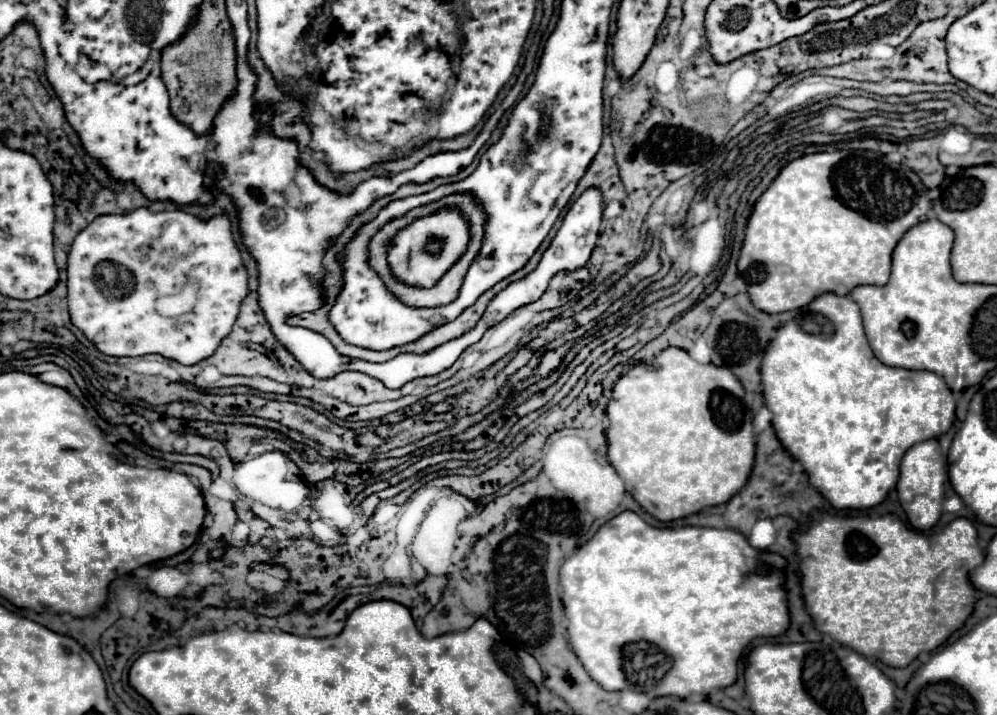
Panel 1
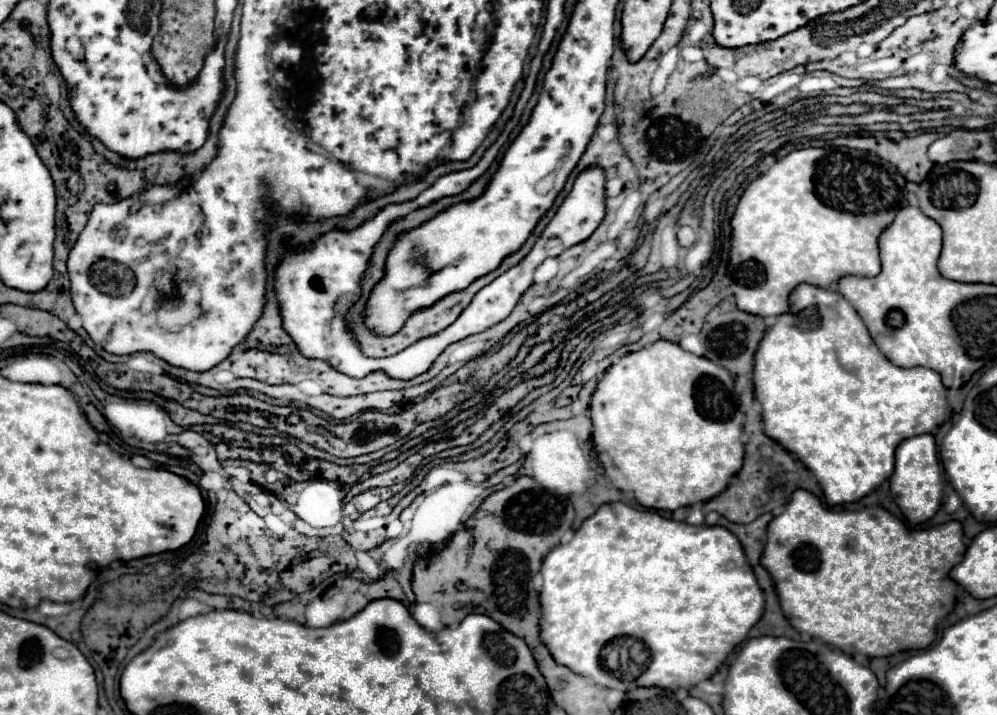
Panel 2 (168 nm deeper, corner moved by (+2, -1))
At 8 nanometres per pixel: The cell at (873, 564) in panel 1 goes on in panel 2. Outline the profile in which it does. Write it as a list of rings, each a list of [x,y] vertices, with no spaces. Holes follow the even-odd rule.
[[[799,488],[791,494],[785,510],[779,516],[775,516],[767,526],[767,542],[765,542],[765,548],[763,548],[763,554],[761,554],[761,566],[771,574],[773,582],[775,582],[775,592],[777,592],[781,610],[797,632],[807,632],[809,636],[819,638],[825,644],[839,648],[841,652],[853,650],[853,652],[861,652],[861,655],[869,658],[887,657],[895,654],[895,652],[901,652],[901,650],[923,650],[923,648],[927,648],[935,640],[937,622],[941,618],[945,618],[955,608],[957,584],[949,578],[949,570],[963,560],[965,544],[963,544],[961,536],[963,536],[963,528],[955,520],[941,524],[941,526],[935,526],[935,528],[923,528],[923,530],[921,528],[907,528],[905,530],[905,524],[901,520],[897,520],[895,516],[891,516],[891,512],[887,512],[881,506],[853,511],[835,511],[823,504],[811,492]]]

